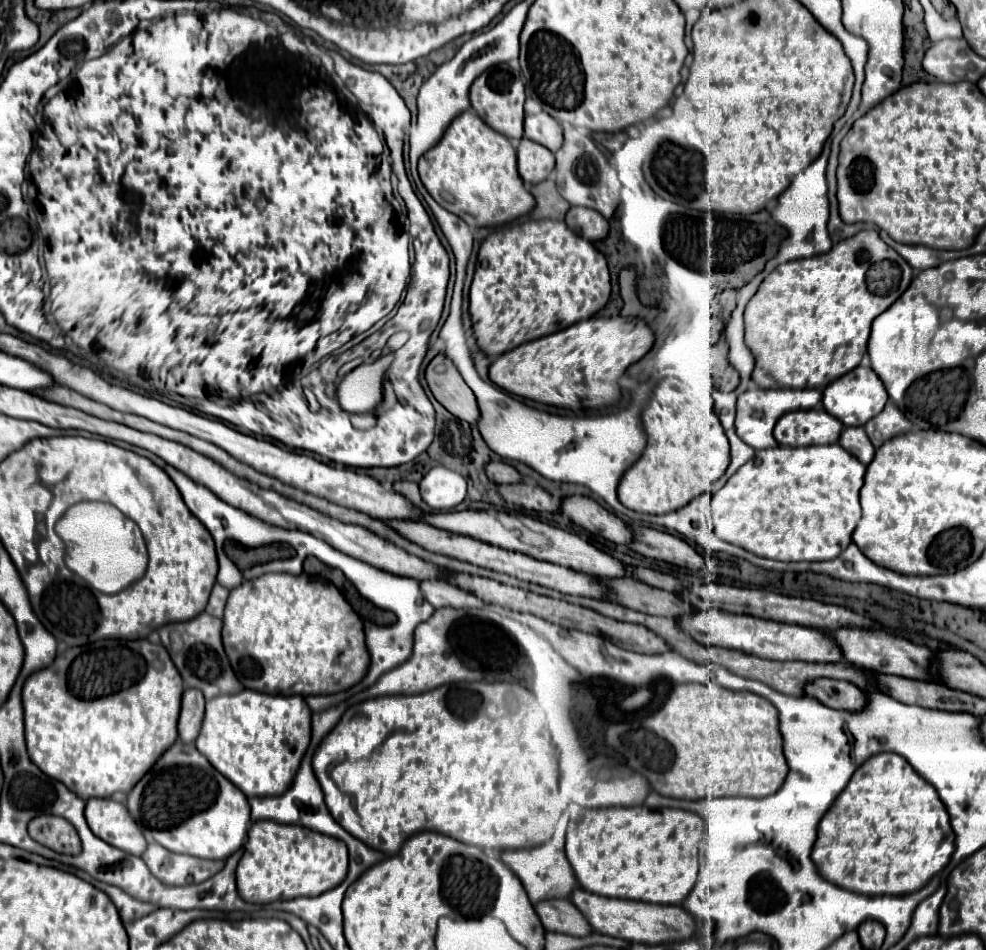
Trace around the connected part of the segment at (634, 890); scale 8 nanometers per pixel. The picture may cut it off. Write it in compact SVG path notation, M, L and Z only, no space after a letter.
M647 806L597 808L597 810L575 808L571 812L567 832L569 832L567 834L569 842L565 844L567 860L571 862L579 884L593 894L641 900L651 904L681 904L697 882L699 842L705 836L705 820L699 814L677 808L649 810Z

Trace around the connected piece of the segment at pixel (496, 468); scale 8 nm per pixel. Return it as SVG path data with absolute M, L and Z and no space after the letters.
M491 462L487 466L487 476L495 484L517 484L517 482L523 482L523 476L513 466L509 466L505 462Z

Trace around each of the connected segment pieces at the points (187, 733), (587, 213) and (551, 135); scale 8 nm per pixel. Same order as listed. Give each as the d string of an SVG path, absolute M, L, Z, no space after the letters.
M187 688L183 692L181 716L179 716L179 738L183 742L195 742L199 728L201 728L203 710L205 710L205 698L201 690Z
M571 208L567 212L565 222L575 234L581 234L591 242L603 240L609 232L607 220L597 210L591 210L591 208Z
M539 112L525 118L525 136L529 140L545 144L551 152L555 152L557 146L561 146L563 130L553 116L549 116L547 112Z

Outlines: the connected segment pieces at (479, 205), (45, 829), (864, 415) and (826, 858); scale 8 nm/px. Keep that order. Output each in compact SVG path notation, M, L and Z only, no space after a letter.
M473 110L459 114L445 130L439 144L419 158L419 176L429 194L465 218L471 228L499 226L527 214L535 200L525 190L515 164L515 148L509 138L489 128Z
M37 816L29 822L29 836L59 852L59 854L79 854L81 852L81 842L77 838L77 832L75 828L65 820L65 818L59 818L59 816Z
M857 366L849 374L837 378L823 392L823 408L837 420L841 420L843 426L865 426L865 422L877 416L885 408L885 404L887 404L887 392L883 382L871 368L863 366Z
M887 752L871 756L853 772L845 790L835 798L835 802L819 822L811 860L825 880L841 888L867 896L897 896L909 894L925 886L929 878L949 862L951 854L953 832L949 824L949 814L939 800L935 788L927 780L923 780L905 758Z

